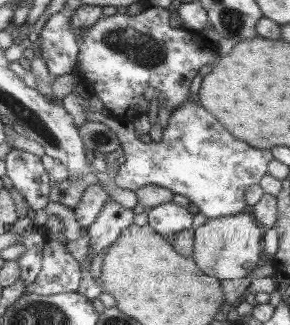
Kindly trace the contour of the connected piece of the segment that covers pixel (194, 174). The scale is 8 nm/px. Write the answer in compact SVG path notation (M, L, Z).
M189 92L181 108L171 112L161 140L145 144L133 137L130 124L120 124L102 116L100 112L90 114L93 122L107 126L118 137L125 162L118 166L113 183L123 190L135 191L147 185L159 186L172 194L179 194L198 208L207 219L237 215L248 211L244 201L247 188L258 185L268 175L268 164L273 160L269 149L252 148L237 140L221 124L196 104Z

